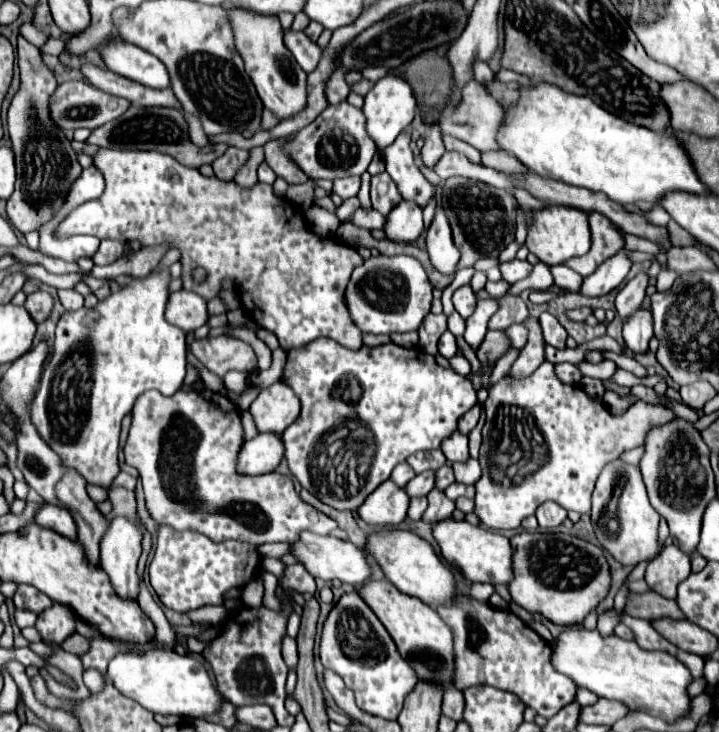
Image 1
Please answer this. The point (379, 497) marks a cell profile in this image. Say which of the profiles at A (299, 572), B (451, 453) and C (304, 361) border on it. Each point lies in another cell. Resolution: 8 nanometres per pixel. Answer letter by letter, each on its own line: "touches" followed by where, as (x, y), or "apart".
A: apart
B: apart
C: touches (371, 493)

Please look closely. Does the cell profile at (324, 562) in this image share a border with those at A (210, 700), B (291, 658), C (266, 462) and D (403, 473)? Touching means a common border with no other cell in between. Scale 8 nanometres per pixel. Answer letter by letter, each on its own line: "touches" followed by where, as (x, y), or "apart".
A: apart
B: apart
C: apart
D: apart

